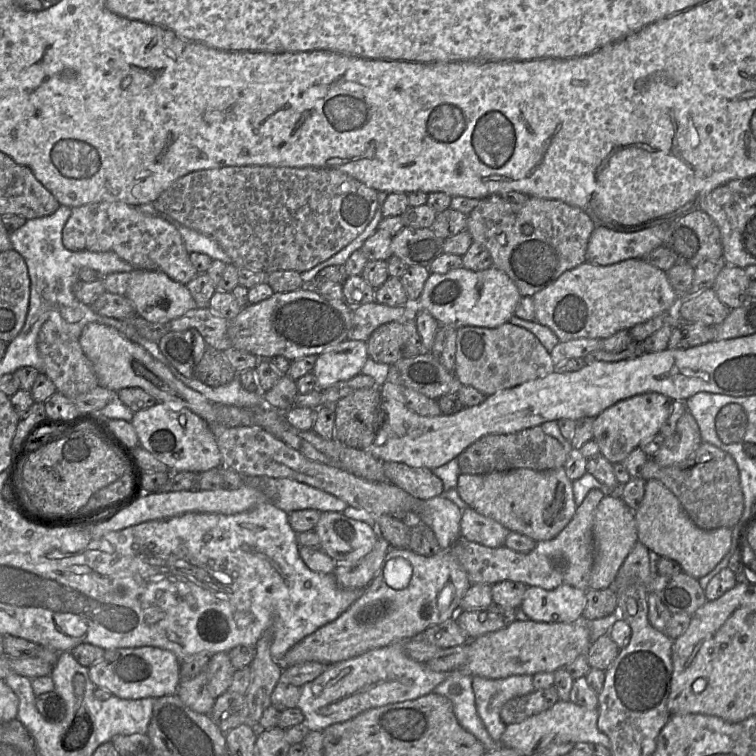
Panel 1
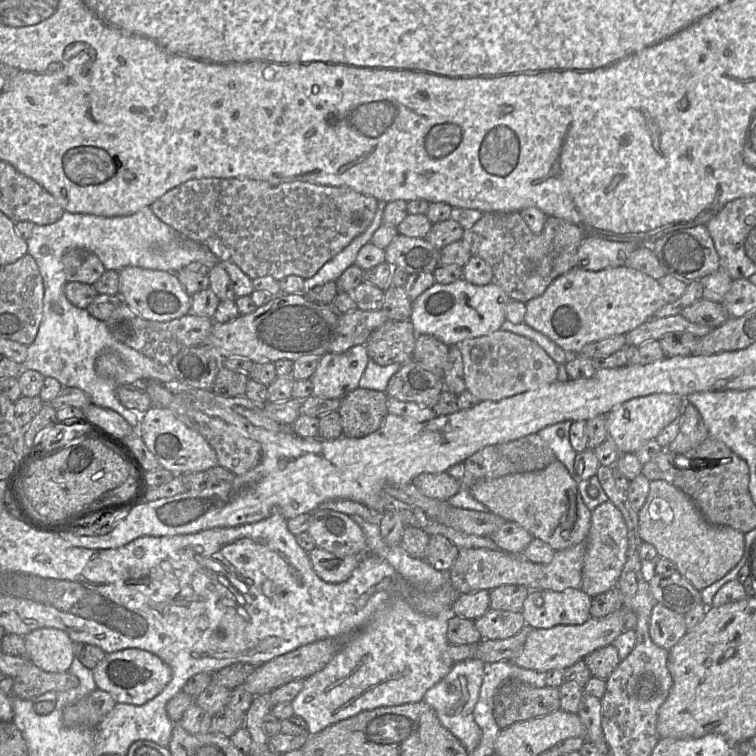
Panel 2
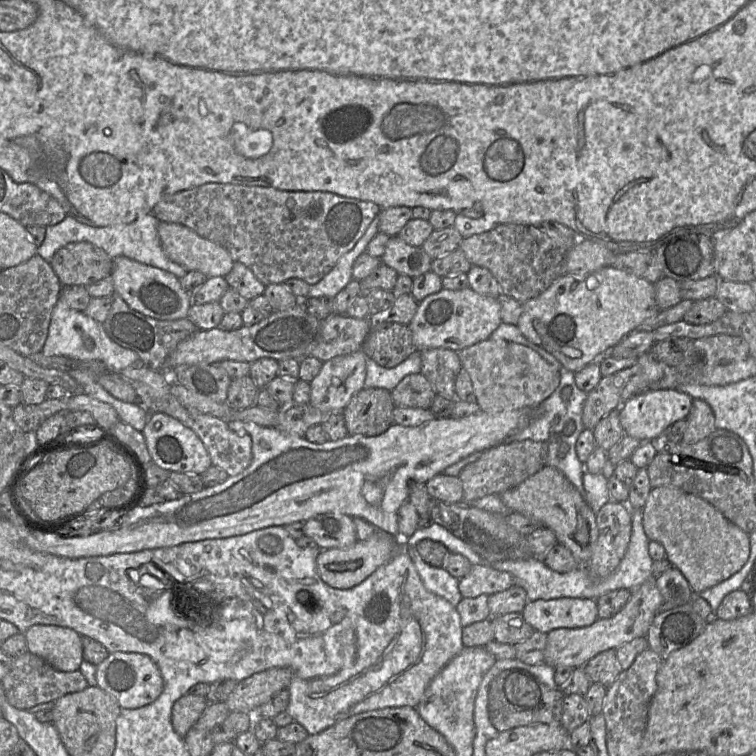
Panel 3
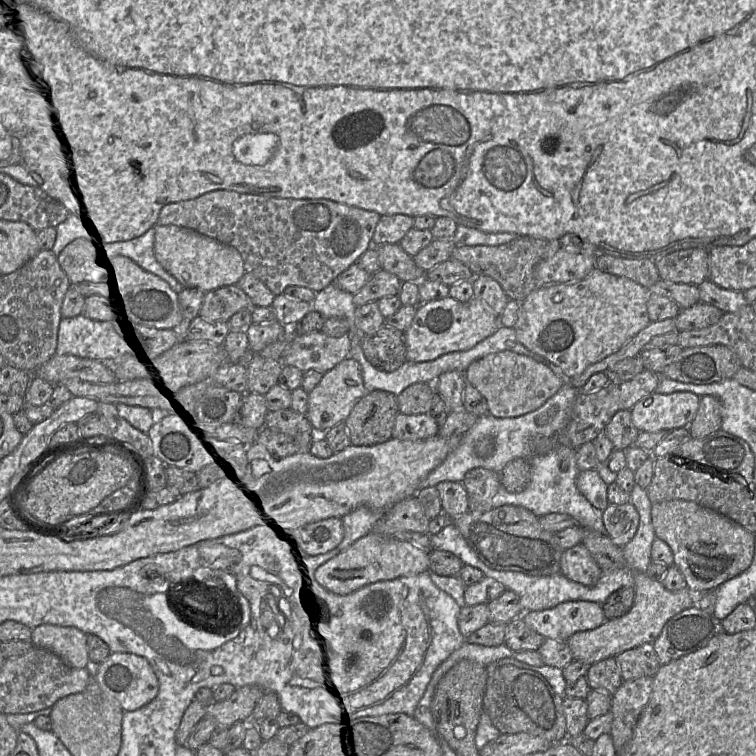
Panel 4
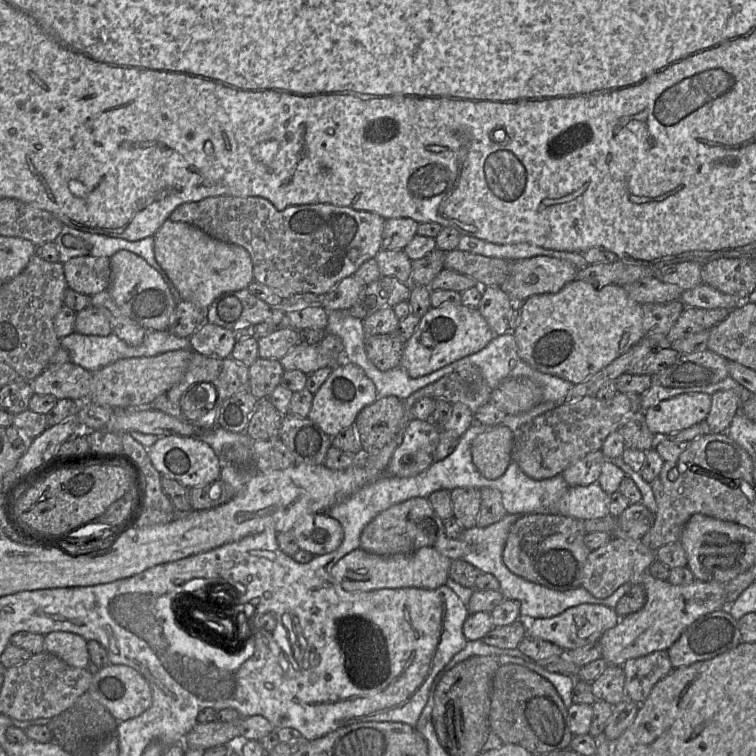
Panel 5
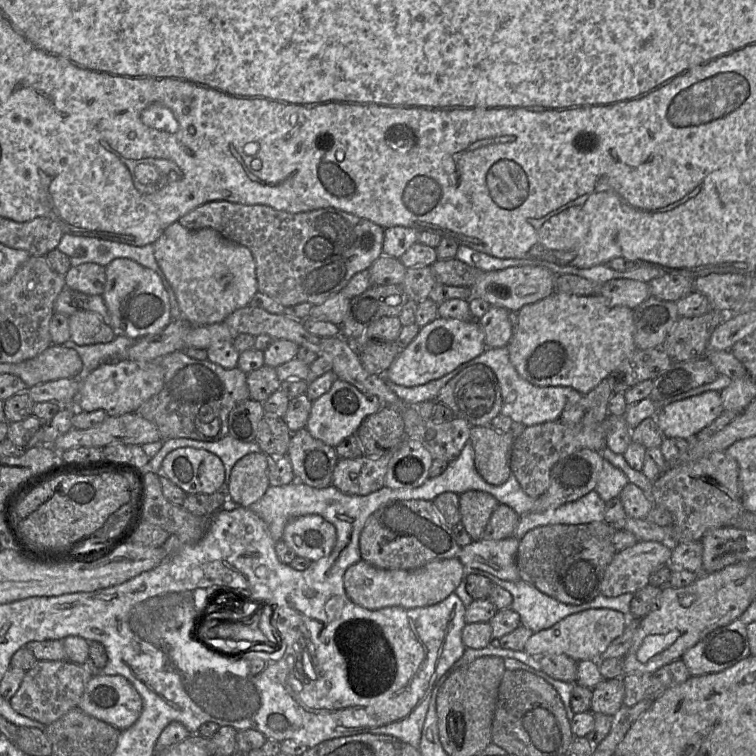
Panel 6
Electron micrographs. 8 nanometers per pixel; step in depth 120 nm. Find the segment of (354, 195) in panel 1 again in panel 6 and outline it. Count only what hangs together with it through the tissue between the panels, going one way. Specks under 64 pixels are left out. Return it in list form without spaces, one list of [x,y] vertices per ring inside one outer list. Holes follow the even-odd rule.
[[[222,200],[198,206],[178,223],[190,230],[214,229],[224,238],[246,246],[255,260],[258,291],[284,307],[302,302],[319,305],[340,292],[354,274],[368,269],[381,255],[384,234],[384,228],[374,222],[334,207],[290,213],[262,204],[244,205]]]

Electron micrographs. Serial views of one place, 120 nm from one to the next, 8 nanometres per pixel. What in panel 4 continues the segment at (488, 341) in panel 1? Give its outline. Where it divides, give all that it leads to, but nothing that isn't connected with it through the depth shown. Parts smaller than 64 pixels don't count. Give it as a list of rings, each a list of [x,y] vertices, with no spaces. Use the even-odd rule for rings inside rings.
[[[512,351],[489,354],[473,361],[464,372],[466,382],[486,399],[489,414],[497,418],[519,417],[535,411],[554,396],[564,380],[548,366]]]

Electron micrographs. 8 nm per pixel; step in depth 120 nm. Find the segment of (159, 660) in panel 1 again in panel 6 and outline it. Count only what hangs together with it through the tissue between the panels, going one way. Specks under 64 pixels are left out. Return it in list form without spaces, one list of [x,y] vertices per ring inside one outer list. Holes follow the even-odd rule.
[[[100,674],[93,675],[87,683],[78,708],[123,731],[140,717],[143,700],[125,677]]]

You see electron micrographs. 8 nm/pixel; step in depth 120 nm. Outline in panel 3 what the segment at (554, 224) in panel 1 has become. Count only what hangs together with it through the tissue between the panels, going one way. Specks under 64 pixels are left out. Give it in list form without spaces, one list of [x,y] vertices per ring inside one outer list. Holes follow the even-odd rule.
[[[499,224],[487,232],[463,238],[460,250],[463,251],[472,266],[487,268],[501,287],[502,298],[514,298],[520,303],[542,294],[550,285],[564,273],[564,262],[567,253],[580,238],[552,237],[533,225]]]

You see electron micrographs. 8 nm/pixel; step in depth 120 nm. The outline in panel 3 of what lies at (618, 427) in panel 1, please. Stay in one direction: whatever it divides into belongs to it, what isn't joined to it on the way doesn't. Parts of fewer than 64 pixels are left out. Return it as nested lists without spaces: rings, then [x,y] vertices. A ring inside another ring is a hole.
[[[677,389],[646,390],[625,401],[619,408],[619,419],[624,434],[641,441],[653,441],[678,420],[686,419],[693,398]]]

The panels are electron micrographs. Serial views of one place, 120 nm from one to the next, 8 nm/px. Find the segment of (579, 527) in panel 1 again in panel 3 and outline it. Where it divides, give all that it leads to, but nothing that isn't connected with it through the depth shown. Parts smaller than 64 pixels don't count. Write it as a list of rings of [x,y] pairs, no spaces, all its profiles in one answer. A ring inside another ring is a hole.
[[[472,565],[469,573],[459,579],[459,591],[464,598],[475,598],[482,594],[492,595],[516,584],[515,577],[505,571],[487,565]]]

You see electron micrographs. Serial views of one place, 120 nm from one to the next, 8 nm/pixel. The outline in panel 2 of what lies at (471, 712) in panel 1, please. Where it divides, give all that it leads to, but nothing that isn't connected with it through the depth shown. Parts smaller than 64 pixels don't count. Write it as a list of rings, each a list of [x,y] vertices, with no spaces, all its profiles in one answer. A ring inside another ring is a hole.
[[[478,658],[454,663],[450,672],[430,688],[423,698],[435,710],[440,723],[460,740],[469,754],[477,748],[482,738],[482,731],[474,719],[474,707],[479,698],[485,665]]]

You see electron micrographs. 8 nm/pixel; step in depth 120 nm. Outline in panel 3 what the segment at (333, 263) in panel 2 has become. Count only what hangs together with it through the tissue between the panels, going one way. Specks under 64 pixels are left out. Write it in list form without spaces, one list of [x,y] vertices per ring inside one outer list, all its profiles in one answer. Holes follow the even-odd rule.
[[[377,214],[355,246],[345,253],[319,282],[310,286],[308,296],[334,298],[353,279],[354,262],[366,252],[367,245],[378,232],[379,215]]]

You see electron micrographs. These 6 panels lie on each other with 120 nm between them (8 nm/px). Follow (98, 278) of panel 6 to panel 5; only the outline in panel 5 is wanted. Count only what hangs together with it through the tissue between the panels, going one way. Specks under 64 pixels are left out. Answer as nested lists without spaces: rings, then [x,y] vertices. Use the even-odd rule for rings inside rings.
[[[76,256],[63,263],[63,270],[68,287],[76,292],[92,297],[109,288],[110,258]]]

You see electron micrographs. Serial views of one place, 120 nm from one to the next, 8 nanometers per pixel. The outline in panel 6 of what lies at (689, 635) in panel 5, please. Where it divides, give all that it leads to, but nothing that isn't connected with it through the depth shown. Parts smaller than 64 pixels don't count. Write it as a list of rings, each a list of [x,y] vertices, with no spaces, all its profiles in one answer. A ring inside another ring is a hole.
[[[737,619],[709,632],[681,660],[691,676],[699,676],[723,671],[750,655],[747,625]]]

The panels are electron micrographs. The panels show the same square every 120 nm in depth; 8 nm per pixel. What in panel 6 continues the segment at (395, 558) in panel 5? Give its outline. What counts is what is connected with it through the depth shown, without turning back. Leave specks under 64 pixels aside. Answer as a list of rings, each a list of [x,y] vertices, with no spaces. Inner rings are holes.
[[[458,558],[431,561],[415,570],[380,569],[361,559],[351,565],[343,577],[344,589],[349,598],[369,610],[431,606],[454,593],[462,580],[465,580],[465,567]]]

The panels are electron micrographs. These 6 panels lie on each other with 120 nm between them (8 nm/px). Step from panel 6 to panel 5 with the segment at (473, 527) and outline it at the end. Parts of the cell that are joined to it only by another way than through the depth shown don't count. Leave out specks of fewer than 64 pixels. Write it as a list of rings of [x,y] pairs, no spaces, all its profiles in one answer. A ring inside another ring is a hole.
[[[455,488],[450,491],[454,518],[463,529],[477,526],[481,505],[480,489]]]

